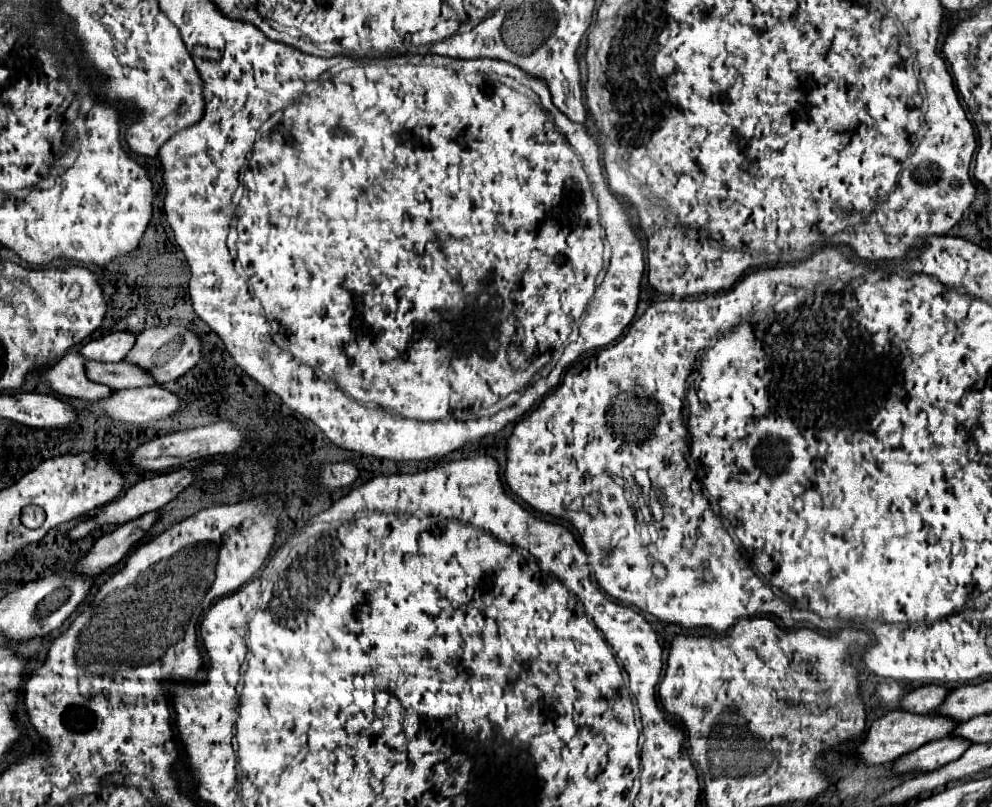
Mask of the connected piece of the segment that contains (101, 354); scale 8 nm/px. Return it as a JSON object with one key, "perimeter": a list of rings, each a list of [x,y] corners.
{"perimeter":[[[117,331],[109,333],[101,339],[93,339],[81,347],[81,355],[93,361],[121,361],[135,345],[135,333],[131,331]]]}

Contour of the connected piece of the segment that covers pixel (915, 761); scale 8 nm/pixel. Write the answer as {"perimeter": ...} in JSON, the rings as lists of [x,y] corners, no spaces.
{"perimeter":[[[945,737],[939,741],[931,741],[919,747],[917,751],[903,755],[895,763],[895,771],[899,773],[907,773],[915,769],[935,771],[935,769],[945,767],[951,761],[957,761],[969,747],[971,747],[971,741],[959,739],[959,737]]]}

